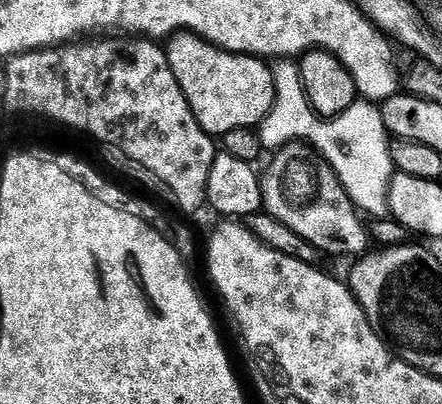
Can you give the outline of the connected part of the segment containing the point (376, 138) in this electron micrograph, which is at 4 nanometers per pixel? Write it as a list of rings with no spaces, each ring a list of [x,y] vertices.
[[[277,62],[272,76],[276,86],[276,100],[272,111],[258,128],[265,148],[269,152],[276,151],[299,139],[317,147],[320,150],[319,158],[340,178],[346,193],[365,216],[372,215],[373,220],[389,218],[388,187],[392,183],[394,164],[392,143],[384,128],[383,110],[375,102],[360,101],[353,110],[344,112],[336,119],[322,119],[304,92],[300,68],[295,62]]]

